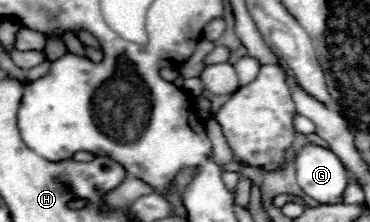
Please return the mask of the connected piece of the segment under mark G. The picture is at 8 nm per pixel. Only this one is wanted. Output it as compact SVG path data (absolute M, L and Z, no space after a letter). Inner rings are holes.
M305 146L297 156L297 182L319 204L341 204L349 184L343 162L325 148Z

